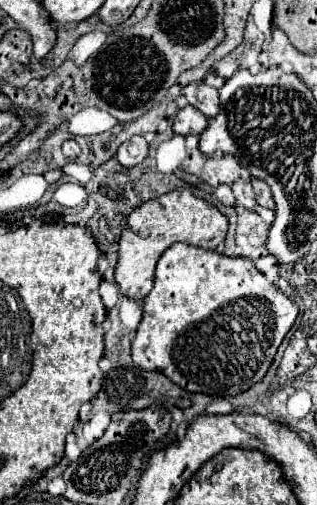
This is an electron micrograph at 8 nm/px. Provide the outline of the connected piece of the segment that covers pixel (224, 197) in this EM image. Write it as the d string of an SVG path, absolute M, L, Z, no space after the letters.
M220 184L220 186L214 190L214 196L216 196L222 204L226 204L226 206L234 206L234 204L236 204L234 194L232 194L232 188L230 188L228 184Z

